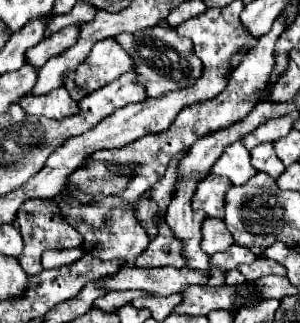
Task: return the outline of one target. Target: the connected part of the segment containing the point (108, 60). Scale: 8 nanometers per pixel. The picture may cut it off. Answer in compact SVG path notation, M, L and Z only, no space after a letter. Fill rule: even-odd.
M102 39L78 65L76 83L86 93L92 93L132 69L134 61L130 59L130 55L126 55L126 51L114 39Z

